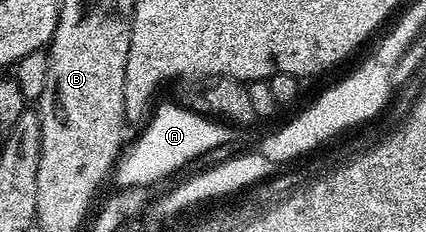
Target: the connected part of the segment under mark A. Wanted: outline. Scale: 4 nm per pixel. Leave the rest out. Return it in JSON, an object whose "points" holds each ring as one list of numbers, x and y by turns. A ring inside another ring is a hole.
{"points":[[160,102,155,106,147,127,136,142,123,150,114,166,114,181,124,189,136,189,139,185,152,185,163,177,179,171,183,165,191,163,195,157,216,149,231,141,233,130,223,122,205,114,198,114,174,103]]}

